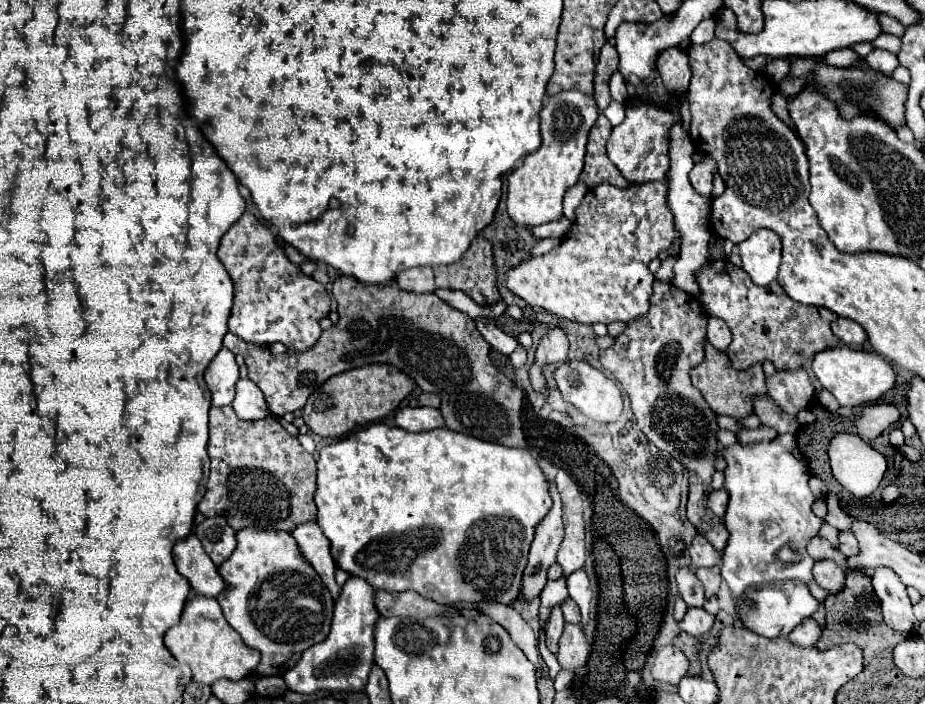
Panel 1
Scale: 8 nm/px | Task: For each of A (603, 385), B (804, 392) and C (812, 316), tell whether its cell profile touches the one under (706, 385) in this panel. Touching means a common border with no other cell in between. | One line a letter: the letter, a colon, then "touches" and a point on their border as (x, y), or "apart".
A: apart
B: touches (767, 386)
C: touches (736, 368)

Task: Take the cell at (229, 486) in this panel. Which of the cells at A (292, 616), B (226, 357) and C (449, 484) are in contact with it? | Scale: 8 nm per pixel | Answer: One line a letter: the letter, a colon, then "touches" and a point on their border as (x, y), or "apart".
A: touches (264, 529)
B: touches (222, 406)
C: touches (316, 487)

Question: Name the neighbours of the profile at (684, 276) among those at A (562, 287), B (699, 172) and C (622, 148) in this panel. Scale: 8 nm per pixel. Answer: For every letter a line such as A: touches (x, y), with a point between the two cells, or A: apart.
A: touches (670, 213)
B: touches (693, 187)
C: touches (668, 147)

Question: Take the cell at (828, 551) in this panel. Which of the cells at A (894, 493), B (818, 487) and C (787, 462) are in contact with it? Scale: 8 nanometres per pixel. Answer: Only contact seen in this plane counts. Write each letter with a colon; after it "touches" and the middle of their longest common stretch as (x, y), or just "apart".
A: apart
B: apart
C: touches (807, 549)

